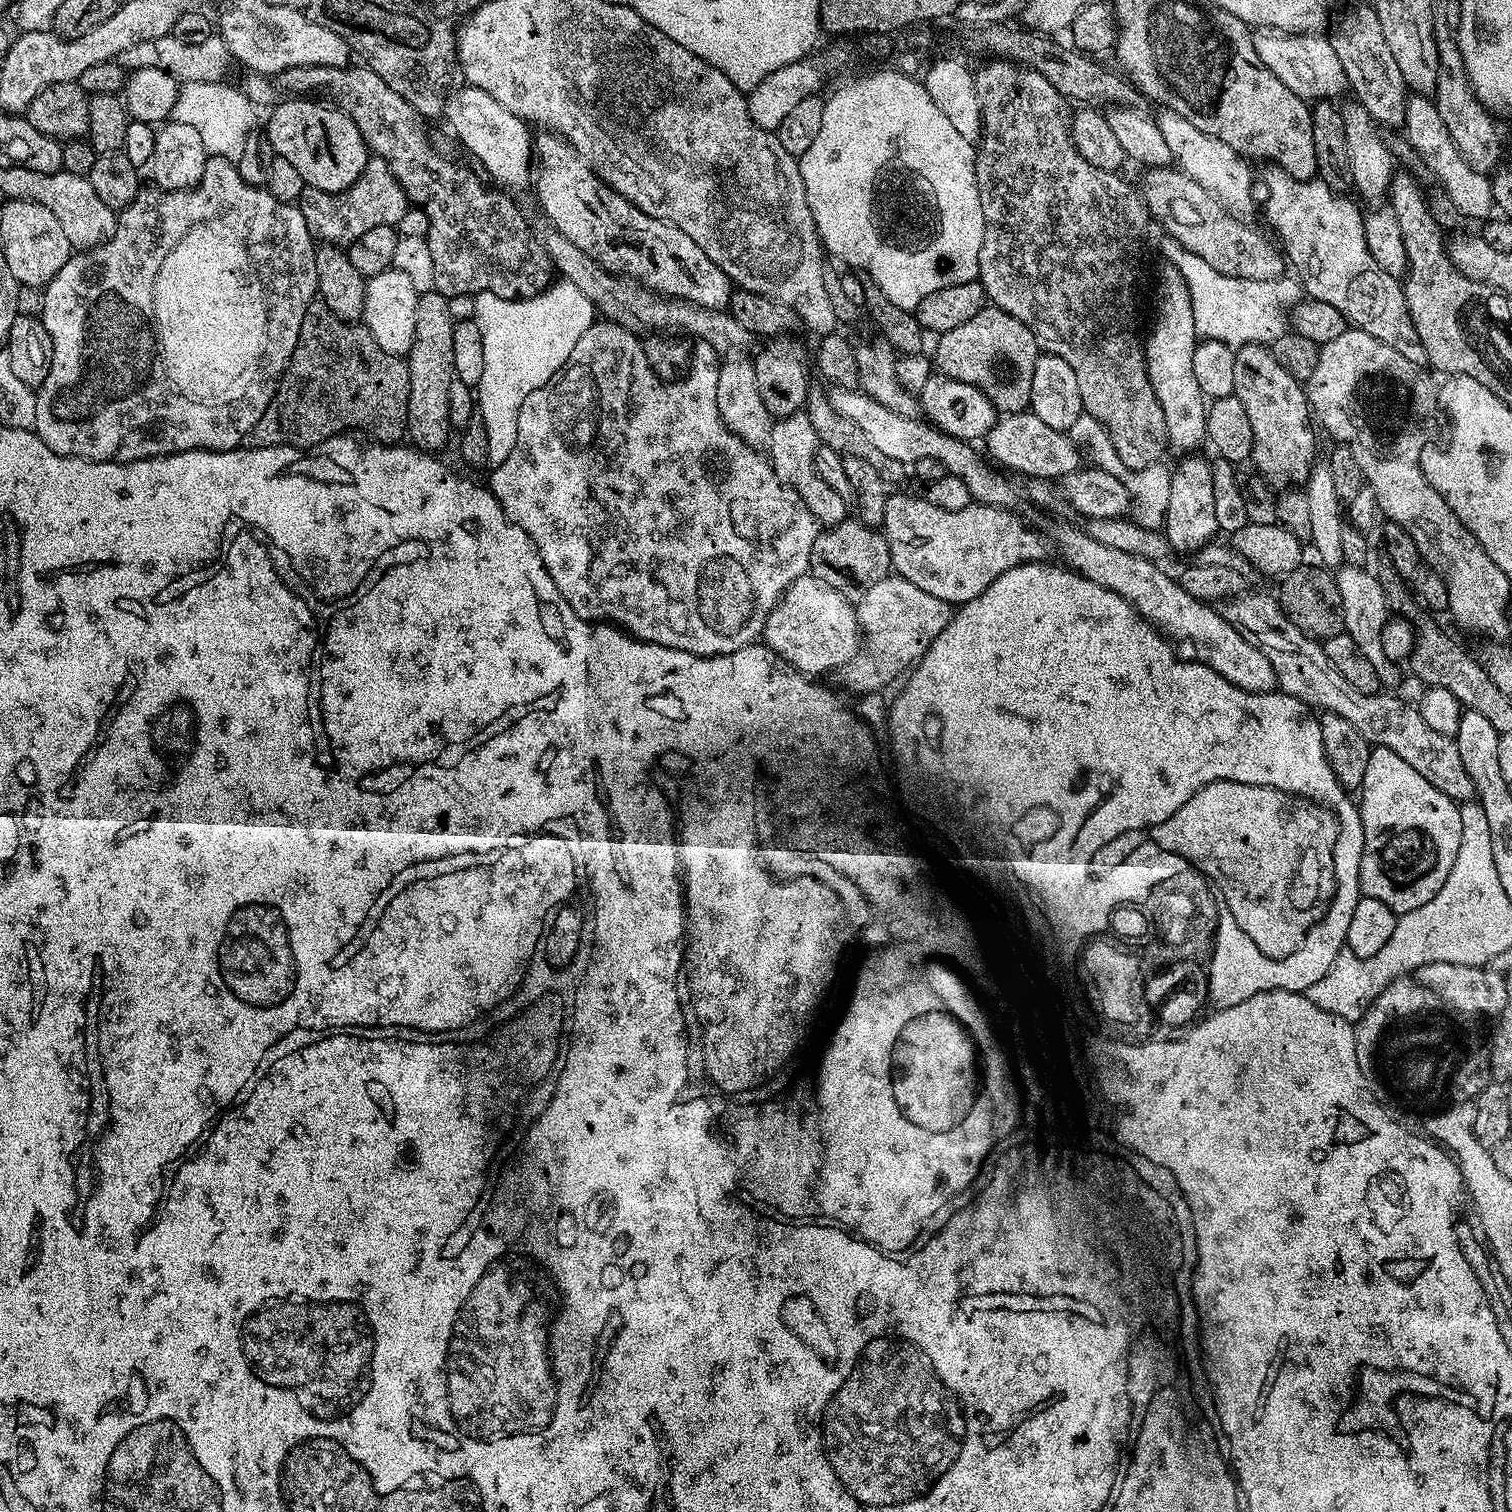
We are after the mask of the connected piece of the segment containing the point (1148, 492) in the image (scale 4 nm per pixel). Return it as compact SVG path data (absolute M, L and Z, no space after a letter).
M1087 414L1078 417L1070 429L1070 435L1072 443L1082 449L1083 455L1087 459L1088 456L1092 459L1089 461L1095 467L1106 470L1106 474L1114 474L1114 478L1118 478L1118 482L1122 482L1126 486L1132 499L1130 505L1131 521L1142 528L1163 529L1166 505L1170 503L1170 478L1172 474L1169 465L1161 462L1146 466L1142 470L1130 470L1130 466L1126 466L1126 462L1122 462L1122 458L1118 458L1118 450L1114 450L1114 442L1110 442L1110 434L1106 434L1106 426L1102 426L1102 422L1098 422L1098 418Z

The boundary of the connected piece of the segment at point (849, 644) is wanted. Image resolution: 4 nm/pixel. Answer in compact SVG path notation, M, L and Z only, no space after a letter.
M811 574L800 576L784 591L766 618L762 640L798 671L813 678L850 662L862 643L853 601Z

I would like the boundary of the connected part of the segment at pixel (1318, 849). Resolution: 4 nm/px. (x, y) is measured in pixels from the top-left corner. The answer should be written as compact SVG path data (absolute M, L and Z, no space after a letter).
M1219 780L1202 786L1202 790L1198 790L1198 794L1194 794L1185 804L1178 806L1178 810L1174 810L1174 814L1170 814L1170 818L1166 818L1166 822L1158 822L1154 825L1150 829L1150 840L1151 843L1162 846L1162 850L1170 850L1170 854L1178 854L1182 858L1186 858L1198 871L1205 872L1216 884L1226 911L1234 914L1234 922L1238 922L1238 926L1242 926L1242 930L1246 930L1250 942L1254 942L1267 956L1281 960L1283 956L1294 954L1298 950L1298 946L1302 946L1302 942L1308 936L1308 931L1315 928L1324 919L1326 910L1332 904L1332 895L1336 892L1335 843L1338 842L1339 829L1336 816L1329 808L1316 804L1312 800L1305 800L1303 796L1291 796L1289 792L1280 792L1277 788L1270 786L1239 784L1238 782L1225 783L1225 781Z

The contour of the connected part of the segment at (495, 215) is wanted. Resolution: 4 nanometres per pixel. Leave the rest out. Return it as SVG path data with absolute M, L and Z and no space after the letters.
M294 66L290 70L282 70L278 74L281 85L285 84L292 94L308 94L311 88L328 88L328 92L339 102L341 112L347 112L358 126L362 138L368 143L369 153L388 161L394 178L402 186L413 205L421 204L428 215L428 232L426 239L430 246L430 258L434 261L434 289L449 298L455 296L471 297L477 292L498 294L498 298L507 300L525 300L527 296L537 296L553 283L555 267L549 258L547 249L539 239L532 237L520 208L507 196L507 191L495 192L487 188L478 177L464 168L459 168L452 160L443 160L432 149L428 136L424 133L425 121L420 113L402 98L402 94L394 94L390 86L377 82L371 68L359 66L335 68L334 66Z

